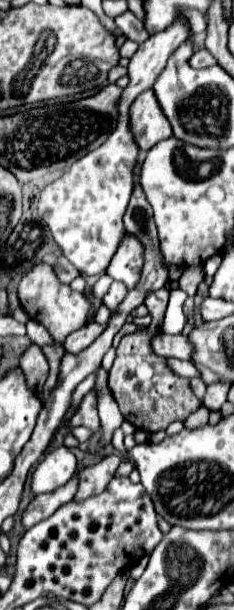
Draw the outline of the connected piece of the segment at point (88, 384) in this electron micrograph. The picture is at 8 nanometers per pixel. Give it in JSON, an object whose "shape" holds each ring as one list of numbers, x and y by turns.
{"shape":[[90,373,90,375,88,375,88,377,86,377,78,387,76,387,74,397,72,397,72,405,74,405,74,403,78,403,78,401,84,397,84,393,88,393,88,391,92,391,92,389,94,389,94,383,96,383,94,379,96,379,96,375,94,375,94,373]]}

